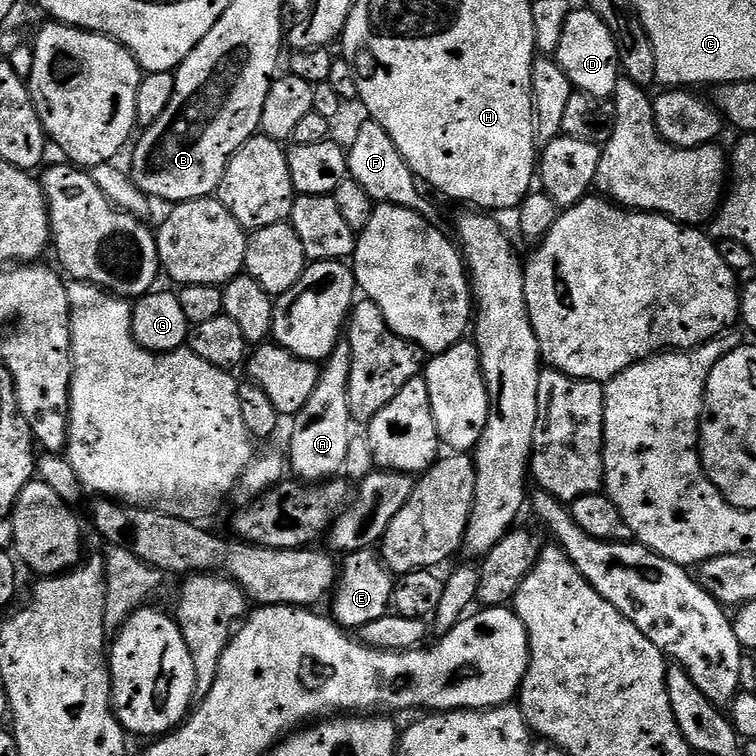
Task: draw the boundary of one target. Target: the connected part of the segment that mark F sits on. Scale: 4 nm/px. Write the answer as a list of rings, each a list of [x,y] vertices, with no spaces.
[[[369,118],[360,126],[356,140],[348,147],[347,153],[349,177],[358,182],[375,203],[402,206],[414,210],[431,224],[437,225],[440,222],[439,210],[424,198],[407,162],[399,154],[386,130],[382,129],[376,120]]]

